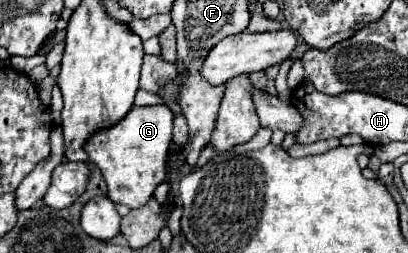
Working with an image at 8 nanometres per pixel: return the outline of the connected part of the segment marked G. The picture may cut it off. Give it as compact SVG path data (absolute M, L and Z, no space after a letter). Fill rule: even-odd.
M133 105L129 115L125 115L121 123L115 123L109 129L103 127L87 139L85 153L89 155L89 163L101 169L109 187L109 197L115 203L137 209L153 195L155 187L165 179L165 161L171 145L171 129L173 113L167 105Z

